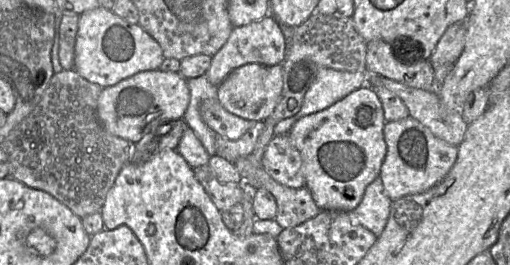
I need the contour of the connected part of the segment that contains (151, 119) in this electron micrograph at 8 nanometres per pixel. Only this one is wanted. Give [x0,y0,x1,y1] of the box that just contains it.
[98,71,189,143]

